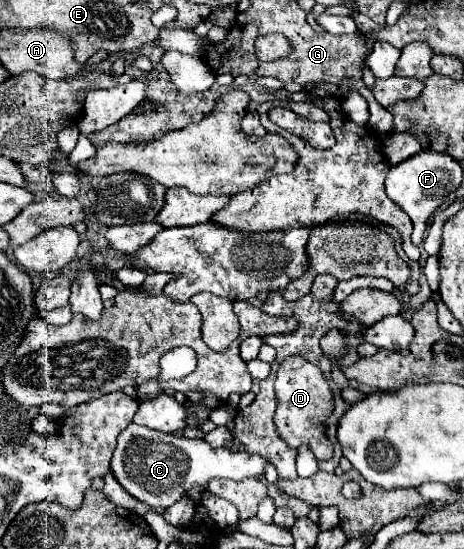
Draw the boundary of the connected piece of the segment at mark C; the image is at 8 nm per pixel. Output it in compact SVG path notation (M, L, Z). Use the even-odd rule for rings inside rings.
M130 423L118 437L118 445L116 445L114 455L110 459L110 473L124 487L126 493L136 497L144 505L160 511L160 509L168 509L170 505L174 505L174 503L182 501L184 497L188 497L188 491L196 485L200 487L200 491L206 491L210 479L240 481L244 477L258 477L258 475L264 475L266 465L268 463L260 455L230 451L226 447L212 449L204 439L186 439L182 435L176 435L176 433L160 433L160 431L146 429L146 427L140 427L136 423Z

